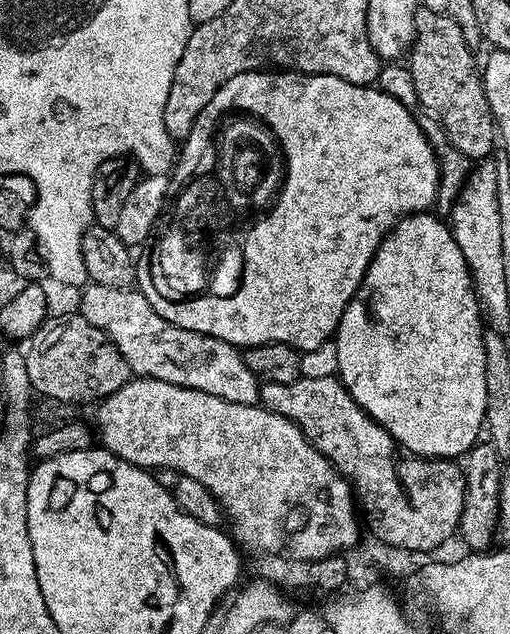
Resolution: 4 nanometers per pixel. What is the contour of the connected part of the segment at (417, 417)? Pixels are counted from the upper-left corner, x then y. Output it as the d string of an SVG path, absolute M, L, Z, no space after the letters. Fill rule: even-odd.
M415 213L404 216L394 228L386 234L374 260L362 278L357 293L352 297L348 309L344 309L344 317L340 317L340 325L333 340L336 345L336 357L339 358L337 378L341 379L347 393L383 427L394 439L395 444L403 452L417 455L423 459L453 459L465 456L466 452L479 442L486 421L486 390L484 389L484 312L474 291L474 282L470 279L470 270L464 261L464 253L460 253L460 245L456 245L454 232L450 230L447 220L434 213Z

